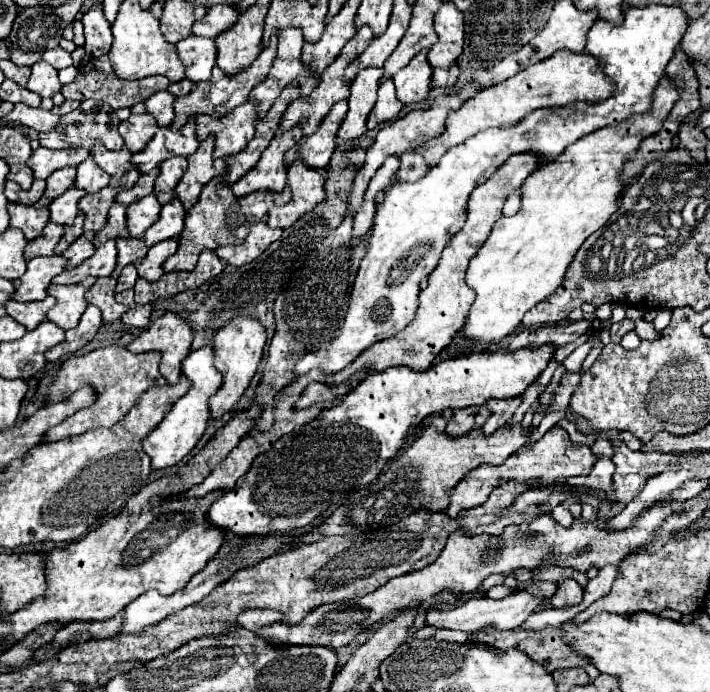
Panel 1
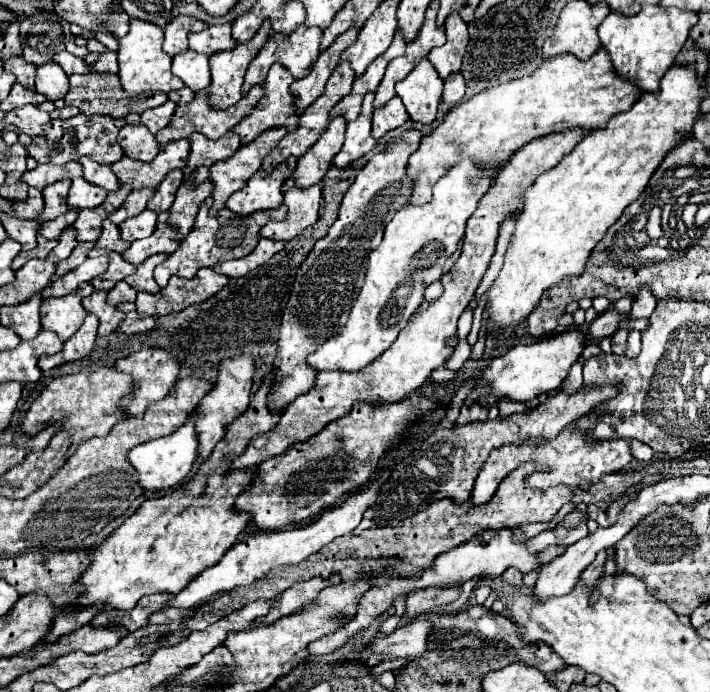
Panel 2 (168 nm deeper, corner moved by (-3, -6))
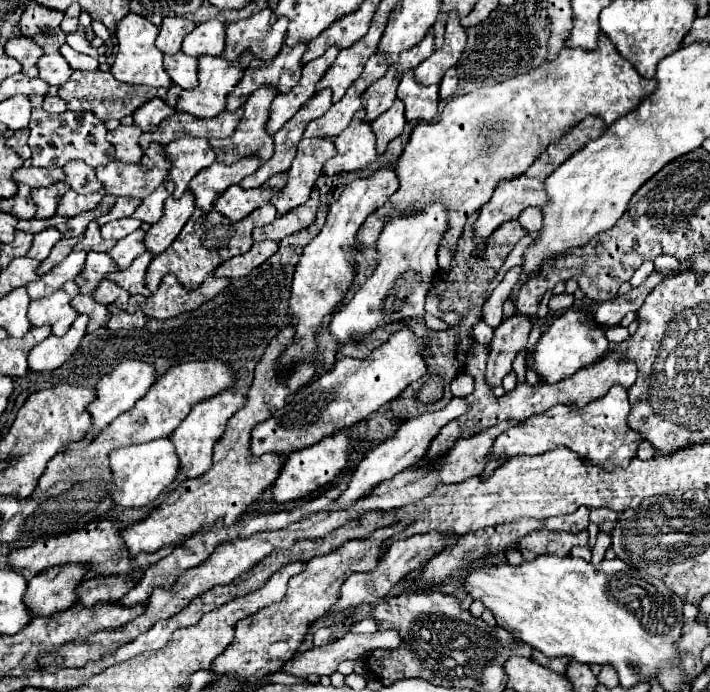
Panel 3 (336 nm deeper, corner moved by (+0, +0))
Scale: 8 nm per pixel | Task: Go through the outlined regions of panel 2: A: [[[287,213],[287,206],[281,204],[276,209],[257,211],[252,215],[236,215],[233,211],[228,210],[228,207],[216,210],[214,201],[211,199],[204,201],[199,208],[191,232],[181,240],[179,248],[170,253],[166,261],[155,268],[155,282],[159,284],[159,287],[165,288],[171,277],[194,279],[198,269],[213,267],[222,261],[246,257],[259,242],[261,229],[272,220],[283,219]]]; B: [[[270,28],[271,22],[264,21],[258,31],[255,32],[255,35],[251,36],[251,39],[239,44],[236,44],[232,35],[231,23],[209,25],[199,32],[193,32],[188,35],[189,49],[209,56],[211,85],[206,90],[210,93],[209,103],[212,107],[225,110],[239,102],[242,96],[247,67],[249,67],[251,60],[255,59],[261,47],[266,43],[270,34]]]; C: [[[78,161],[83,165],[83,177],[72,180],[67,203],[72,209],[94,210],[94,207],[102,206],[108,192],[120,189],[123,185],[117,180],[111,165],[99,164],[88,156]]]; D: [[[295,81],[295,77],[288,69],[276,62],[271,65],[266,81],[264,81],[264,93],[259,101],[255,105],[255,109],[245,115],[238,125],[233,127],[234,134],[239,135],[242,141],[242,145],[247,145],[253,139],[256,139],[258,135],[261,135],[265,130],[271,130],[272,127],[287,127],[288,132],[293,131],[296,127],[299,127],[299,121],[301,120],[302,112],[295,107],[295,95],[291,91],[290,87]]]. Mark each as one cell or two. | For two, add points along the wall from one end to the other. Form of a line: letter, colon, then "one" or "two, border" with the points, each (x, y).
A: one
B: two, border (236, 44), (233, 48), (218, 50), (209, 56)
C: two, border (83, 176), (87, 181), (102, 186), (108, 191)
D: one

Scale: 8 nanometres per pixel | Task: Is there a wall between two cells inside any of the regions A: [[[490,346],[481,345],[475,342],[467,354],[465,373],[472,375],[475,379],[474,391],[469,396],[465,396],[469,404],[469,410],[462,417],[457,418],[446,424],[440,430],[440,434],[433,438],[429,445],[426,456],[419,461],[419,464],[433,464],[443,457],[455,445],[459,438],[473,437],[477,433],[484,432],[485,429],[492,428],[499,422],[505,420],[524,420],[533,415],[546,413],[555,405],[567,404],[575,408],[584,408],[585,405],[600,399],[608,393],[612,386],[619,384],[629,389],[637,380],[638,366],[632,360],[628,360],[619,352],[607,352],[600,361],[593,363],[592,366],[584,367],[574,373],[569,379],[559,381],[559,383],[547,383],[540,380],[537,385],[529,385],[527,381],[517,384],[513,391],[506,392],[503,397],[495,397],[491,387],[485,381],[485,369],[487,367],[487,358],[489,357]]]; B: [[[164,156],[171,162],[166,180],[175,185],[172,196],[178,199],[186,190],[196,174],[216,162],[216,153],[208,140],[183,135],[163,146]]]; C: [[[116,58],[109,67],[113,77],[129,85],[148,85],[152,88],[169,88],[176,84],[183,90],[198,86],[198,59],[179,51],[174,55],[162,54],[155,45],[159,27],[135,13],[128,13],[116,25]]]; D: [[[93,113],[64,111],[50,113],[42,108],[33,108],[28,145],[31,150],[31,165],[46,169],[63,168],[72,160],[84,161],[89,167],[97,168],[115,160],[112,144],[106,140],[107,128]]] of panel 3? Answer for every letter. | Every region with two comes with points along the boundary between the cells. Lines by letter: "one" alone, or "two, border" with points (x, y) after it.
A: one
B: one
C: two, border (163, 54), (163, 68), (173, 83)
D: one

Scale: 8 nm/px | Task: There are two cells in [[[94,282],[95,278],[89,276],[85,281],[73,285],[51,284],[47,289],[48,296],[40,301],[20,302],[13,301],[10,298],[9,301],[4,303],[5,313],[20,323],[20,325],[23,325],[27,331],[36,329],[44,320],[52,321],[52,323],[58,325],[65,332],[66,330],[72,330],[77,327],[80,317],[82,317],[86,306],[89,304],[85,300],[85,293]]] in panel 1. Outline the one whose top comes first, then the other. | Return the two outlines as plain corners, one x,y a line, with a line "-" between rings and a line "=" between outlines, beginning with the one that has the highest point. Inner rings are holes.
89,276
85,281
73,285
49,285
48,296
54,297
56,303
46,312
45,320
52,321
65,332
76,328
89,304
85,300
85,293
94,282
95,278
=
51,296
31,302
13,301
10,298
9,301
5,301
4,309
9,317
23,325
27,331
32,331
45,320
46,312
52,309
55,303
56,299

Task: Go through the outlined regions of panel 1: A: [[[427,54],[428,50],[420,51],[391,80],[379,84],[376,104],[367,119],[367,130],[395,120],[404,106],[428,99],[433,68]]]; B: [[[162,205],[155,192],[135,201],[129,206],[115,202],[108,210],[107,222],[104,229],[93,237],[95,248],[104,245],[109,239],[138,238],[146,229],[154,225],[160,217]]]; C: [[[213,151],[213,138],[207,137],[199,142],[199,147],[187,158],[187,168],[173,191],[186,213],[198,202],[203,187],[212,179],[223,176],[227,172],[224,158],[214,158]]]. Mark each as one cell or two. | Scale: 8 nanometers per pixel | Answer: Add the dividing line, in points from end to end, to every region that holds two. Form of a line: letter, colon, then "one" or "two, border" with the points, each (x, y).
A: two, border (392, 80), (395, 94), (404, 105)
B: two, border (127, 206), (125, 210), (125, 225), (129, 235)
C: one

